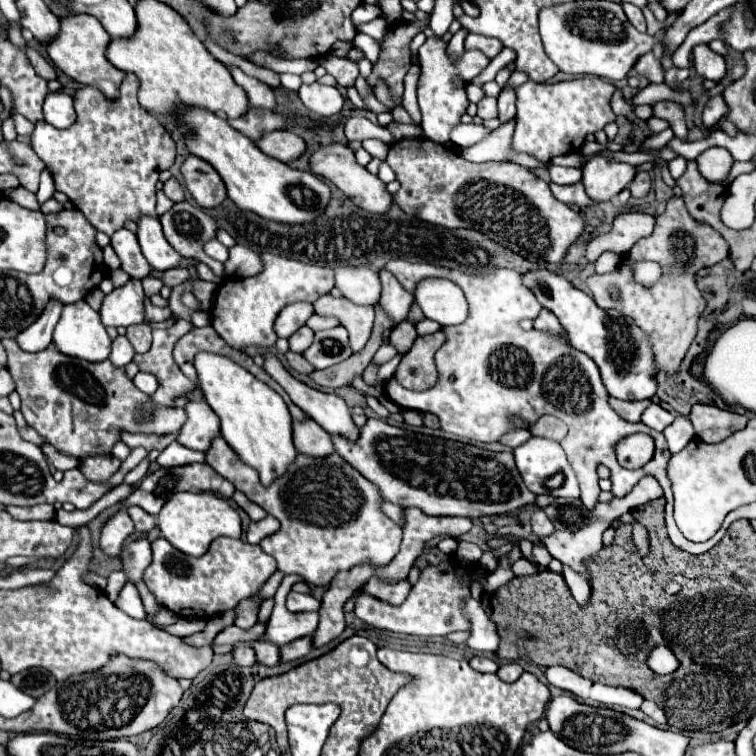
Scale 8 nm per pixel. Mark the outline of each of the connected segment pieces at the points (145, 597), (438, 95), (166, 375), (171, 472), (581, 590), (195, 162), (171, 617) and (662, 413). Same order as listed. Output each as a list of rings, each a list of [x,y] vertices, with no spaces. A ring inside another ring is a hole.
[[[144,581],[136,583],[137,590],[139,590],[140,597],[142,599],[145,611],[148,614],[155,614],[161,606],[157,603],[154,595],[145,586]]]
[[[427,38],[425,44],[419,48],[419,66],[421,66],[421,78],[419,78],[419,106],[423,114],[423,134],[437,142],[445,144],[449,142],[449,132],[453,126],[459,124],[461,114],[465,114],[469,100],[465,94],[465,86],[489,64],[489,58],[481,50],[465,50],[461,58],[451,60],[447,54],[447,42],[443,38]],[[455,78],[463,80],[461,86],[455,86]]]
[[[179,320],[171,328],[165,330],[153,330],[153,346],[145,354],[137,354],[135,362],[143,372],[151,372],[159,380],[157,392],[151,396],[153,404],[175,408],[175,400],[187,396],[197,388],[195,382],[191,382],[185,374],[181,374],[179,366],[173,360],[173,346],[175,342],[187,334],[187,330],[193,330],[193,324],[189,320]]]
[[[191,464],[191,466],[181,466],[181,468],[169,468],[169,470],[159,468],[159,470],[151,472],[151,474],[147,474],[147,476],[141,480],[141,484],[137,486],[137,490],[135,490],[127,500],[123,500],[123,508],[127,510],[127,508],[131,508],[131,506],[139,506],[139,508],[143,508],[147,514],[157,516],[159,510],[163,508],[163,504],[165,504],[175,492],[183,492],[183,490],[191,490],[191,492],[201,492],[201,490],[203,490],[203,492],[215,492],[215,494],[219,494],[219,496],[223,496],[223,498],[231,498],[233,492],[235,492],[235,486],[233,486],[229,480],[225,480],[223,476],[219,476],[209,464]]]
[[[563,564],[563,576],[571,588],[571,594],[575,596],[575,600],[579,604],[585,604],[589,600],[589,584],[585,582],[585,578],[581,578],[581,574],[577,574],[575,570],[571,570],[567,564]]]
[[[187,156],[181,164],[181,174],[187,190],[201,208],[215,208],[227,198],[221,176],[217,176],[215,168],[211,164],[205,164],[205,160],[197,156]]]
[[[161,608],[155,616],[147,616],[147,620],[153,622],[153,624],[159,624],[159,626],[169,626],[169,624],[175,624],[177,622],[177,616],[171,610]]]
[[[651,404],[643,412],[643,418],[641,418],[641,422],[645,426],[649,426],[649,428],[653,428],[657,432],[663,432],[669,424],[673,424],[673,420],[675,420],[675,416],[671,412],[667,412],[667,410],[663,410],[659,404]]]

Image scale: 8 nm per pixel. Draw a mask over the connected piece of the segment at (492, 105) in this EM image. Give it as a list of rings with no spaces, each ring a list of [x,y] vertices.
[[[489,96],[483,98],[483,100],[479,102],[479,112],[477,112],[477,116],[479,116],[481,120],[491,120],[491,118],[497,117],[497,100],[495,100],[495,98],[489,98]]]

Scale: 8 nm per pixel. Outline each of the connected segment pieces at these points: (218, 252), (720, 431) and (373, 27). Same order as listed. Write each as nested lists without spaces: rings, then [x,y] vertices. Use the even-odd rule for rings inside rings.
[[[209,240],[207,244],[205,244],[205,252],[211,256],[211,258],[215,258],[215,260],[219,260],[219,262],[225,262],[227,260],[227,248],[219,242],[219,240]]]
[[[695,404],[689,414],[689,420],[693,422],[695,436],[701,442],[709,444],[717,444],[729,438],[729,434],[735,434],[737,430],[743,430],[747,426],[747,416],[707,404]]]
[[[379,16],[379,18],[371,20],[371,22],[365,22],[365,24],[357,26],[357,30],[373,36],[377,42],[383,42],[383,36],[385,36],[385,32],[387,32],[387,20]]]

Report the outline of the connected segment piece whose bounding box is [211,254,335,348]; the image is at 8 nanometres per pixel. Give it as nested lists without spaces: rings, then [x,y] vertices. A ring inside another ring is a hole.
[[[263,254],[265,270],[259,276],[243,280],[227,280],[217,290],[217,302],[211,310],[211,324],[217,334],[233,348],[245,346],[273,346],[277,334],[273,330],[277,314],[291,302],[315,302],[319,296],[331,292],[333,270],[317,264],[297,262],[275,254]]]

